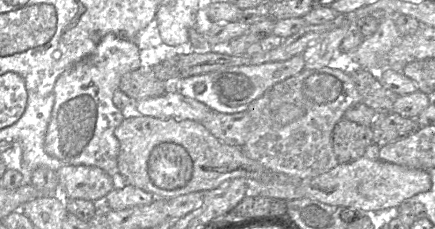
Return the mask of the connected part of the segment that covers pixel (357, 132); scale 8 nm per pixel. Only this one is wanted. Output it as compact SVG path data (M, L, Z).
M344 117L336 123L332 131L332 147L338 164L350 163L364 156L366 148L372 143L370 126L357 124Z

